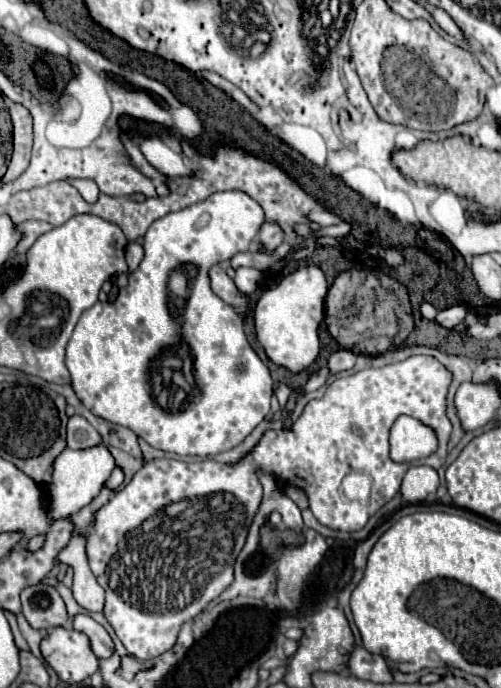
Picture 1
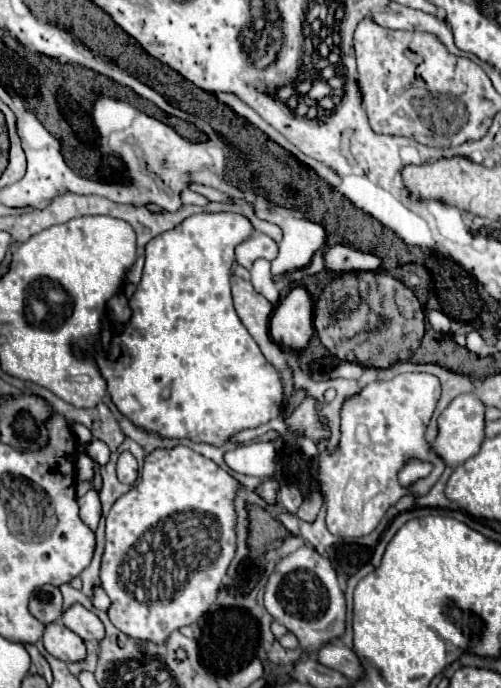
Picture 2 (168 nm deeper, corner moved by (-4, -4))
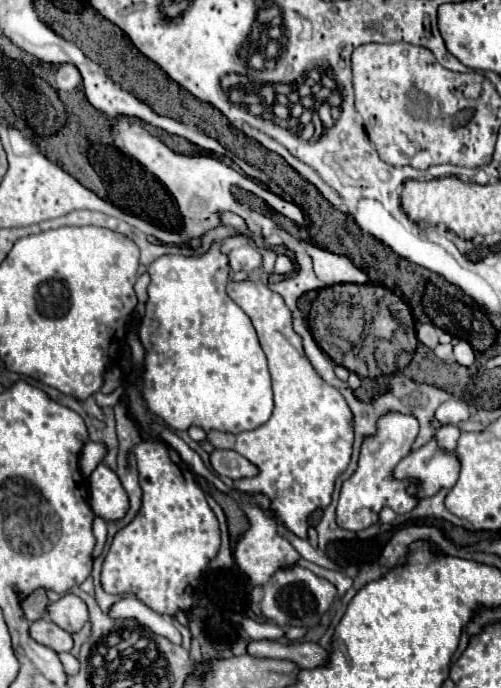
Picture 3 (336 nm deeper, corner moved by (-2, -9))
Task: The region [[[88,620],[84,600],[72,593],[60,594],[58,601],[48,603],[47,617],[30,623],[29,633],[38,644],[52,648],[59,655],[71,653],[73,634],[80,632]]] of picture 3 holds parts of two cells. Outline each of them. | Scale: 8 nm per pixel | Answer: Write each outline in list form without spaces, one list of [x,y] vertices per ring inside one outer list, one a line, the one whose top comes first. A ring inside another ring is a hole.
[[[72,593],[60,594],[59,600],[48,603],[47,617],[69,634],[77,634],[89,620],[84,600]]]
[[[49,617],[31,622],[29,633],[38,644],[52,648],[59,655],[64,652],[71,653],[72,647],[74,647],[73,635],[62,630],[60,626],[49,620]]]

